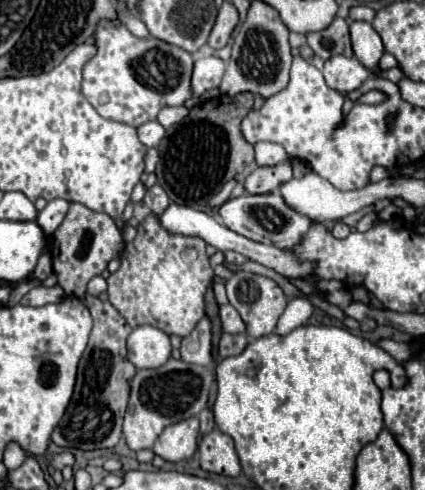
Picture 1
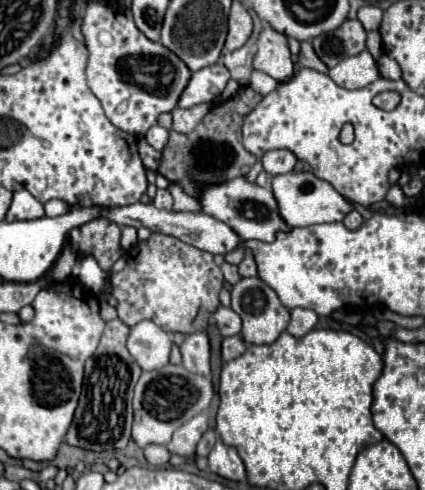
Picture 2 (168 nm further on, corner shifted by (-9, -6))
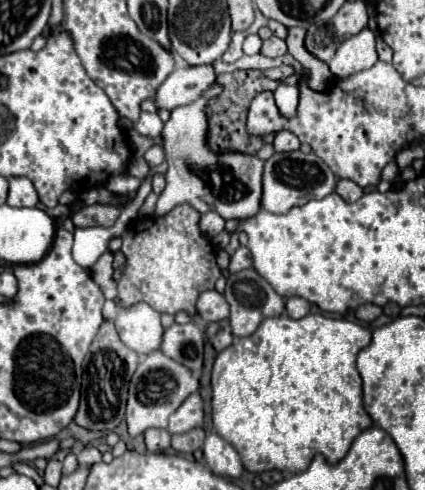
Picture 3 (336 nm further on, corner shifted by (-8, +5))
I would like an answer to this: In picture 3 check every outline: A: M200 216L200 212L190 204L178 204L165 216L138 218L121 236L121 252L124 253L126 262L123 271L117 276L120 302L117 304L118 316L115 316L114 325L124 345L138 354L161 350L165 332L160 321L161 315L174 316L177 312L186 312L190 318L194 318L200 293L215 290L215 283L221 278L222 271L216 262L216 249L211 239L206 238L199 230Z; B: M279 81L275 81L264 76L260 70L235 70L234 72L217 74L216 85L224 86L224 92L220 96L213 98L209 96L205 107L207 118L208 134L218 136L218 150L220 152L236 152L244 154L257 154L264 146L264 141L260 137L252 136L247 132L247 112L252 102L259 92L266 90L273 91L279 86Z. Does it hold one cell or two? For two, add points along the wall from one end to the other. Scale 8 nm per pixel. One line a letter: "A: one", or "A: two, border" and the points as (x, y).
A: two, border (118, 310), (126, 308), (133, 303), (143, 301), (153, 307), (160, 315)
B: one

